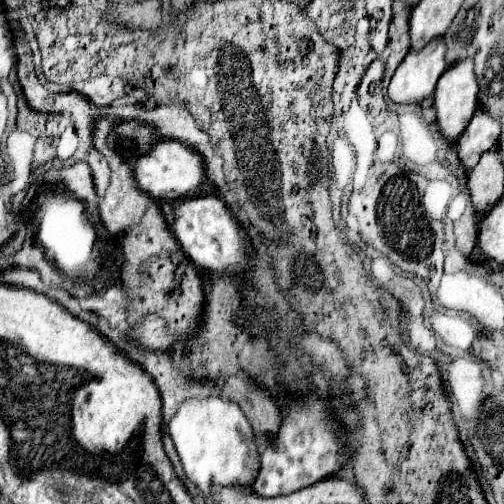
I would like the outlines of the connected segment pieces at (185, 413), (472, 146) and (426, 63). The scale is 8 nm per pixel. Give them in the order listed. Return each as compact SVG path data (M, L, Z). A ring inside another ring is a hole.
M218 393L208 397L188 397L168 421L168 433L182 459L186 477L208 497L210 485L244 485L250 487L258 473L260 455L254 449L252 425L238 403Z
M478 107L472 115L468 127L458 139L458 155L466 169L472 169L484 151L496 147L500 135L500 119Z
M442 37L432 39L420 51L410 51L398 65L388 97L394 103L414 103L434 93L438 77L446 71L446 43Z

